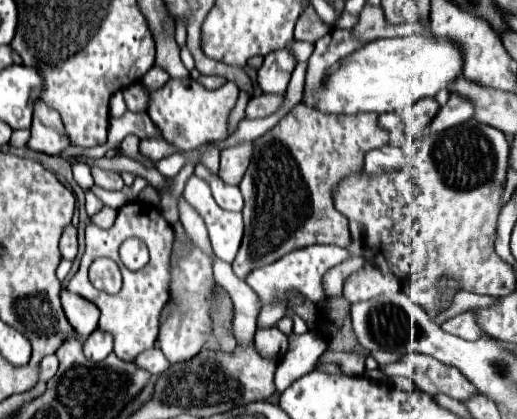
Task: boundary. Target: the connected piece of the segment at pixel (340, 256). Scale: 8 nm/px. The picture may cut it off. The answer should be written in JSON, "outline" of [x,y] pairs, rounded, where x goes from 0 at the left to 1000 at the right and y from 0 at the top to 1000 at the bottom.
{"outline":[[[592,589],[592,594],[573,594],[569,604],[549,609],[545,618],[538,618],[526,632],[515,632],[515,637],[503,637],[503,642],[487,647],[476,661],[476,675],[503,704],[507,728],[522,723],[534,709],[549,718],[549,709],[553,709],[553,699],[561,690],[580,695],[588,709],[596,709],[611,728],[611,723],[619,723],[631,709],[627,690],[623,690],[623,661],[627,661],[627,652],[634,642],[642,642],[646,632],[669,623],[673,613],[677,613],[673,599],[662,594],[662,589]]]}

